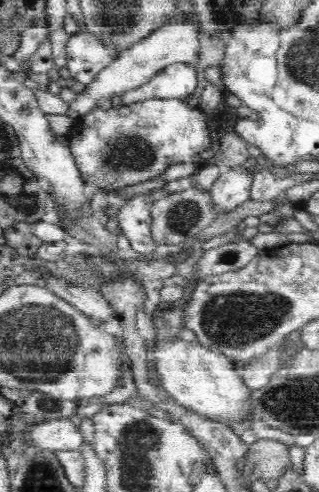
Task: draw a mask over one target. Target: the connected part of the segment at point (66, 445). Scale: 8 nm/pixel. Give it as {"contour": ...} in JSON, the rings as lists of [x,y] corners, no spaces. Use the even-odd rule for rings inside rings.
{"contour":[[[50,421],[31,428],[27,436],[35,440],[35,443],[54,451],[80,450],[85,443],[77,426],[71,422]]]}

